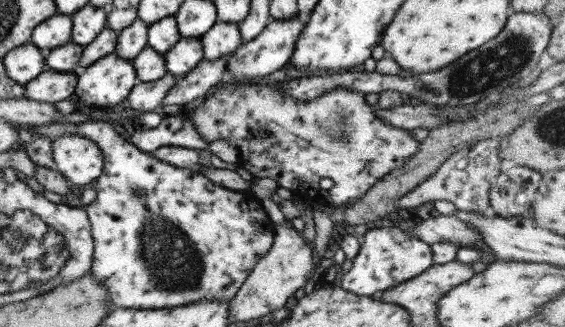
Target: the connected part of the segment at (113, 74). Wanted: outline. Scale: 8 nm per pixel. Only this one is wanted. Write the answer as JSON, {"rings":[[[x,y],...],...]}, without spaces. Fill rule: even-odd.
{"rings":[[[113,53],[106,54],[94,64],[78,71],[75,94],[78,100],[88,107],[110,108],[123,106],[130,89],[136,84],[136,72],[130,61],[121,60]]]}

